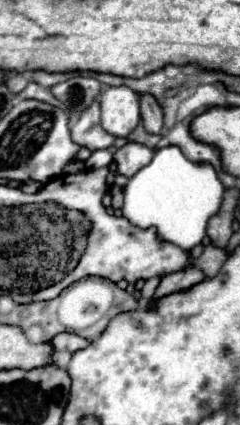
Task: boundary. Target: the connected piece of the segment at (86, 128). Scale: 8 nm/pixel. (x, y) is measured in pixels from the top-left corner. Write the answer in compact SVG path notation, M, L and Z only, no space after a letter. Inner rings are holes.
M94 100L80 116L80 120L70 130L74 142L78 146L84 146L88 150L100 150L100 148L112 148L114 136L102 130L100 126L100 104Z

